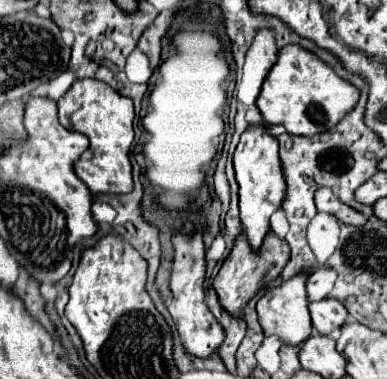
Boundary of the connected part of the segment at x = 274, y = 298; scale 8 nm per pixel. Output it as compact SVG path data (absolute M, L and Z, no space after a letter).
M297 275L291 281L283 283L279 289L267 291L259 303L257 303L257 313L259 313L259 323L263 327L265 337L279 337L285 345L299 345L303 343L303 339L307 339L313 333L311 327L311 317L309 317L309 299L307 299L307 291L305 291L305 279L307 275Z

